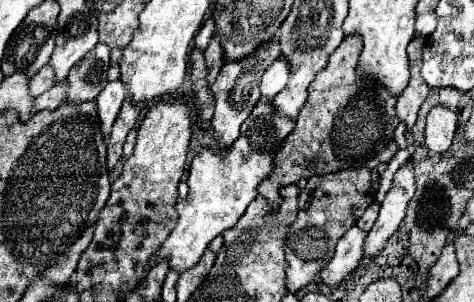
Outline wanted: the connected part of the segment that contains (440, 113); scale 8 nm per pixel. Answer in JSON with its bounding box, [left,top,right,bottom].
[426,106,458,154]

